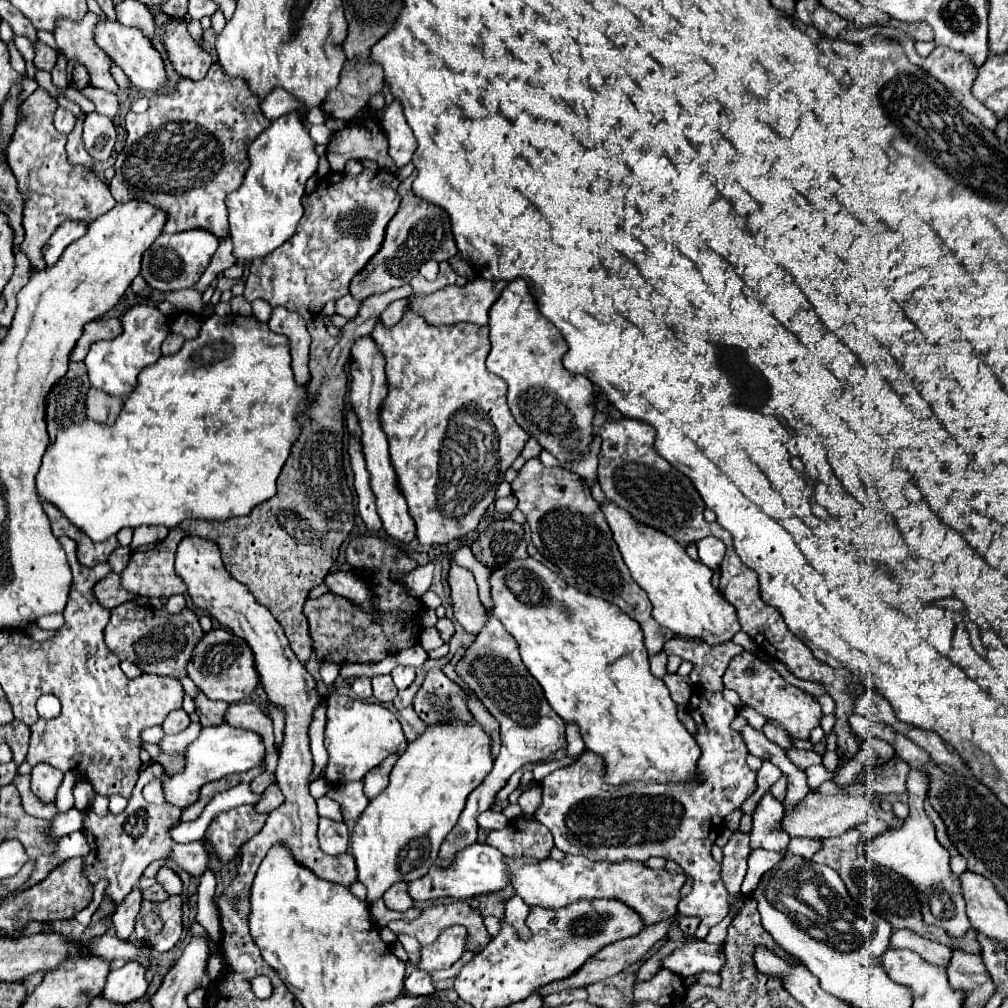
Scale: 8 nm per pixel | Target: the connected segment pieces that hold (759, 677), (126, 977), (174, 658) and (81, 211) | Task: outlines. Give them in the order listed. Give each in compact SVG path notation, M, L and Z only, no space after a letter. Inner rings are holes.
M750 653L736 655L730 661L730 665L728 665L726 673L724 673L724 687L736 691L744 705L754 707L766 719L778 721L780 727L786 729L792 737L810 739L810 731L820 725L822 711L820 711L820 705L814 701L814 697L800 691L798 687L786 683L778 675L778 671L774 671L768 663L762 663L756 655L750 655ZM748 667L752 667L752 671L746 671Z
M128 961L124 967L110 971L102 995L116 1005L126 1005L126 1003L138 1001L148 989L144 971L146 969L142 965L138 965L136 961Z
M124 603L112 609L110 623L104 629L106 645L124 661L136 663L144 673L152 675L168 675L174 679L186 677L186 663L192 657L194 645L200 641L204 631L200 629L198 615L192 609L184 609L180 613L170 613L166 609L158 609L152 605Z
M38 87L24 103L22 103L22 121L16 127L16 133L10 143L10 165L12 173L18 181L18 191L24 197L22 205L22 227L24 241L20 251L28 255L32 263L32 271L42 271L42 247L50 239L50 235L64 221L84 221L90 225L98 215L110 211L116 205L108 185L90 173L84 165L72 165L66 155L66 135L54 129L52 117L56 111L56 101L48 91Z

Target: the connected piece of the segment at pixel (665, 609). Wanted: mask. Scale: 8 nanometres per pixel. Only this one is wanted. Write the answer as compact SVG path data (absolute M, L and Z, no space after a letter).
M604 503L602 511L614 533L614 541L620 547L626 567L630 569L640 589L646 591L654 607L652 617L662 627L674 631L674 635L702 639L708 645L722 645L732 641L732 637L740 631L740 621L734 613L734 607L722 597L718 589L712 587L712 569L700 561L692 561L678 541L656 529L636 523L614 503Z

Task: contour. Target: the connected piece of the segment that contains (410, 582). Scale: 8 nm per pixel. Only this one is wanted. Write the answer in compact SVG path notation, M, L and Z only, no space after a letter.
M434 562L418 566L403 576L403 583L412 595L420 598L429 590L433 580Z

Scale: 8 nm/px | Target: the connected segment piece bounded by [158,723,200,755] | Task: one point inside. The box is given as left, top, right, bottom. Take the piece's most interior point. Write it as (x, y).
(170, 744)

